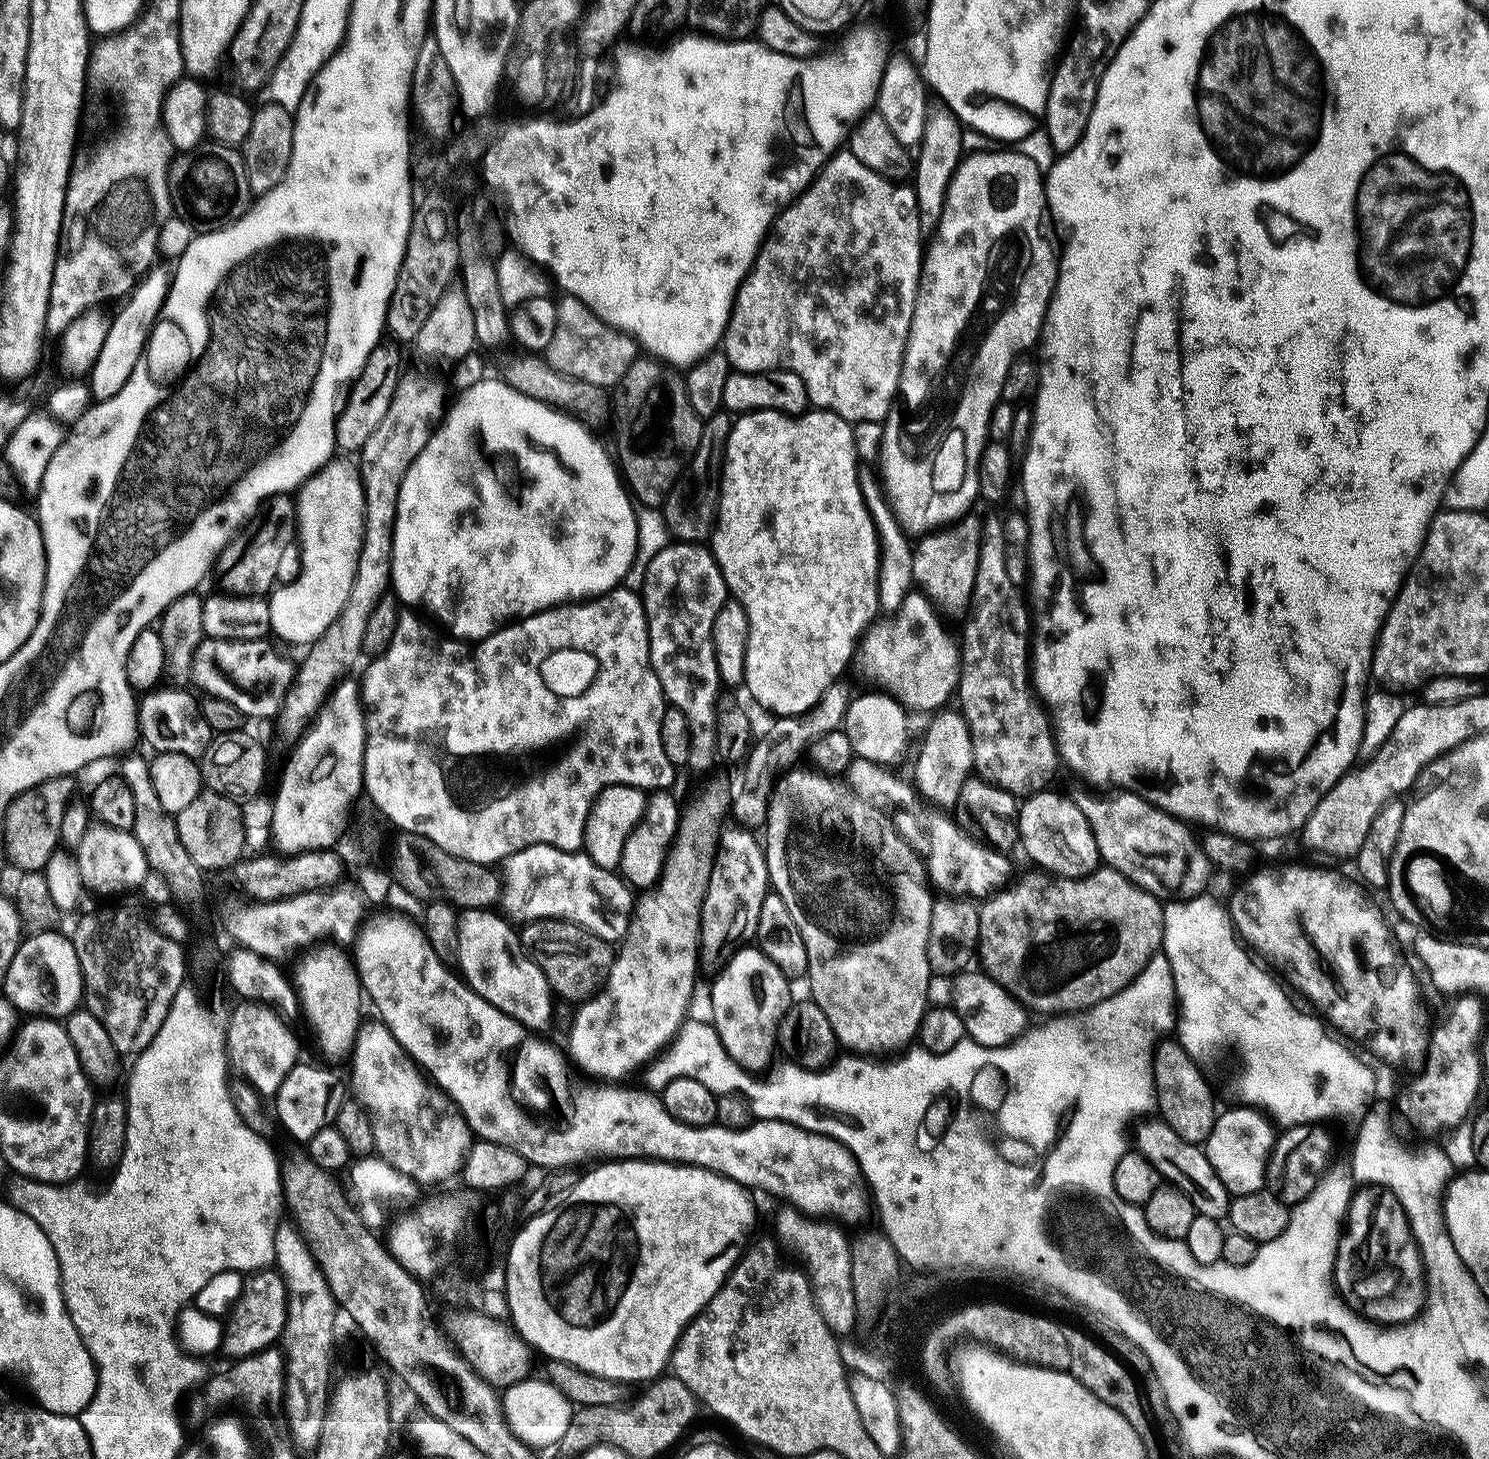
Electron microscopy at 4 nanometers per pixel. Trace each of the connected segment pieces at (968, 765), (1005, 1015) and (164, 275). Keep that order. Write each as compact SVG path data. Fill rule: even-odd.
M952 710L939 711L932 719L934 719L924 738L924 742L920 748L916 764L914 766L914 778L912 782L918 796L922 796L926 801L940 806L942 810L950 810L955 807L958 794L961 793L962 785L968 780L973 773L973 740L970 738L969 726L963 715L959 711Z
M965 970L951 981L952 997L950 1007L962 1018L964 1035L967 1039L978 1042L982 1046L1001 1048L1016 1037L1024 1034L1029 1027L1029 1009L1018 1003L1004 987L990 979L983 970Z
M153 266L148 269L143 279L123 301L124 309L116 317L114 315L111 317L106 330L106 342L102 342L102 350L98 350L98 358L86 377L88 391L93 401L99 402L106 398L114 398L114 394L118 394L118 390L126 386L130 374L134 374L134 370L141 367L144 347L148 344L152 327L160 319L160 311L168 296L170 272L169 269L160 267Z

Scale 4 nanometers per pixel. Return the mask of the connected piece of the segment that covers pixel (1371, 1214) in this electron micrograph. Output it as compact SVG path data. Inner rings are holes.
M1360 1186L1348 1204L1346 1231L1336 1251L1337 1292L1367 1319L1385 1326L1415 1320L1426 1304L1426 1277L1420 1247L1412 1237L1408 1215L1389 1190Z

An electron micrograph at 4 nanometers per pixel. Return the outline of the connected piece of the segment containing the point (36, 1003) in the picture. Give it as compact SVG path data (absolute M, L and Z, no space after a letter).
M63 931L34 932L25 935L17 946L17 952L6 970L5 980L2 983L3 995L16 1008L17 1013L31 1014L36 1018L67 1018L81 1007L84 1000L84 982L82 970L79 966L78 954L71 939Z

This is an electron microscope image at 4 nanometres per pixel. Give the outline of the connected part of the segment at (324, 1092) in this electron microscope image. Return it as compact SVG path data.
M298 1062L290 1070L290 1074L286 1074L286 1078L282 1078L282 1086L278 1086L274 1097L275 1119L277 1121L280 1119L284 1123L285 1130L300 1142L314 1138L314 1134L318 1134L318 1130L333 1127L338 1110L344 1105L346 1099L345 1081L344 1084L340 1081L336 1070L328 1066L323 1067Z

